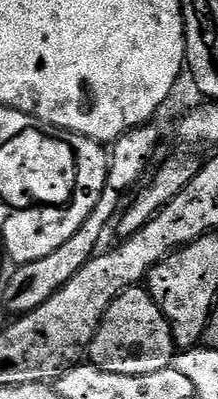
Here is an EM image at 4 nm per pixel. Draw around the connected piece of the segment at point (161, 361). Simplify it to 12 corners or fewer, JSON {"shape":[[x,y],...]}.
{"shape":[[145,288],[110,302],[88,361],[116,375],[171,368],[174,336]]}

